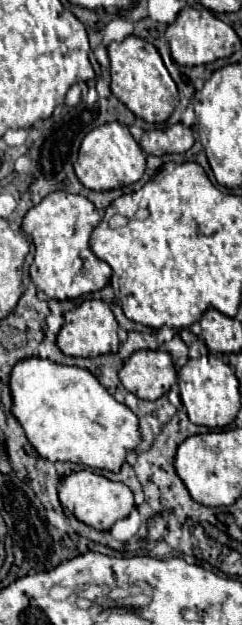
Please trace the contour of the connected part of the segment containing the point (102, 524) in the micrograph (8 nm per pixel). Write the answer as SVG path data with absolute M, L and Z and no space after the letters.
M79 470L69 474L59 486L59 500L67 510L75 514L77 520L95 530L111 530L117 520L129 516L129 512L135 508L133 492L129 490L129 486L125 486L123 482L107 480L105 476L99 476L91 470Z

